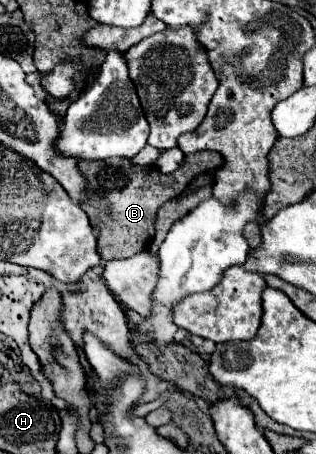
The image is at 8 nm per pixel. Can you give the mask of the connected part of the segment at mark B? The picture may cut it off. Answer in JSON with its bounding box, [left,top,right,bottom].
[79,151,223,259]

